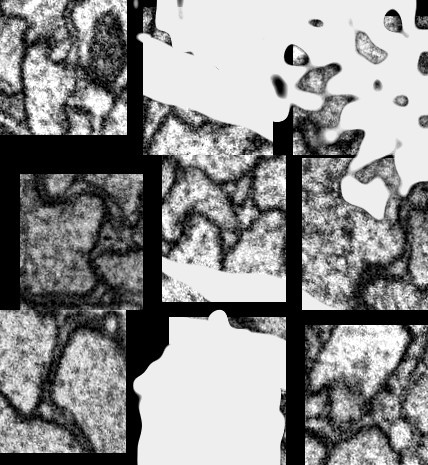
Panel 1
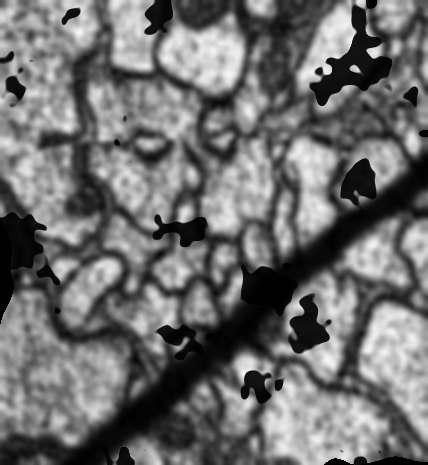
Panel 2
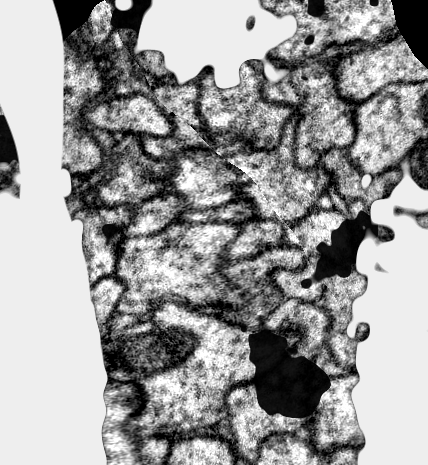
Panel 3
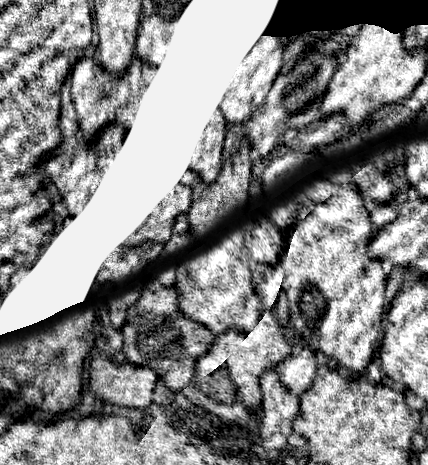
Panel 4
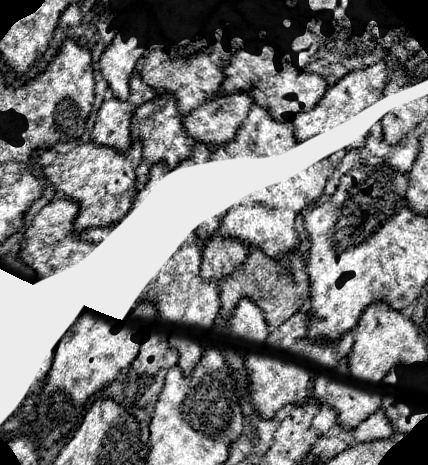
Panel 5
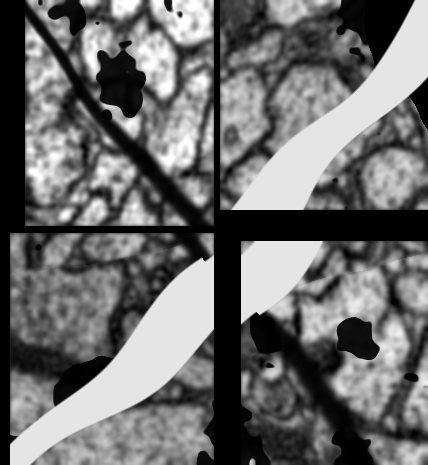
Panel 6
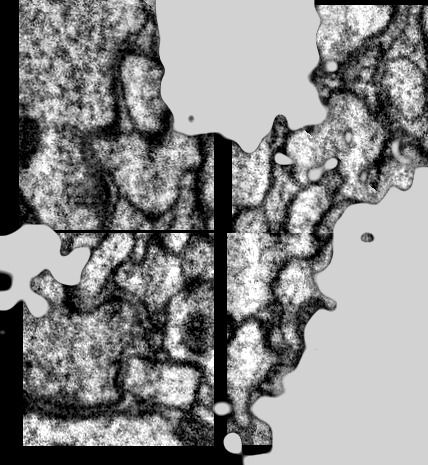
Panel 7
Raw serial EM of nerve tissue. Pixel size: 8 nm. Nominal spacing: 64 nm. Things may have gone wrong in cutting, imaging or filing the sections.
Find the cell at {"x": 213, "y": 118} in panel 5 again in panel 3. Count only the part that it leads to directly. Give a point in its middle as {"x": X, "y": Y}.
{"x": 152, "y": 216}

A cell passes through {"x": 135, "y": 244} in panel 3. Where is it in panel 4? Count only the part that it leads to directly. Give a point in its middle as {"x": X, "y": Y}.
{"x": 214, "y": 277}

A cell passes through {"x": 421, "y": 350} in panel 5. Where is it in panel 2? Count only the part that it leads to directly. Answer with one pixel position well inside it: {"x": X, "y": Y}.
{"x": 369, "y": 253}

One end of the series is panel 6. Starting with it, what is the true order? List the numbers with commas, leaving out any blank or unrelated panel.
6, 4, 7, 2, 1, 3, 5

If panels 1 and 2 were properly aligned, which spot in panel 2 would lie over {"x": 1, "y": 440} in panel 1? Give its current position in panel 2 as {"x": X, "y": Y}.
{"x": 307, "y": 419}

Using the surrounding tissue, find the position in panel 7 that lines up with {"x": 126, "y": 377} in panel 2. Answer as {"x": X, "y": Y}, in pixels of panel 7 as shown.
{"x": 123, "y": 342}

